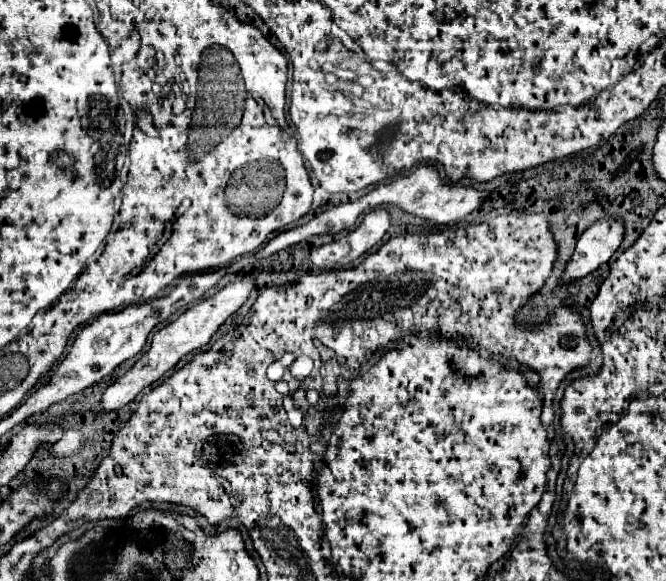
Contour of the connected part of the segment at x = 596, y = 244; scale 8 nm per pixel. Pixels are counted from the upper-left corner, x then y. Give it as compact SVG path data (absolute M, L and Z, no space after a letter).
M604 216L598 222L594 222L580 236L574 256L570 258L570 264L566 264L562 282L576 282L598 270L602 264L606 264L622 242L622 230L622 220L612 216Z

